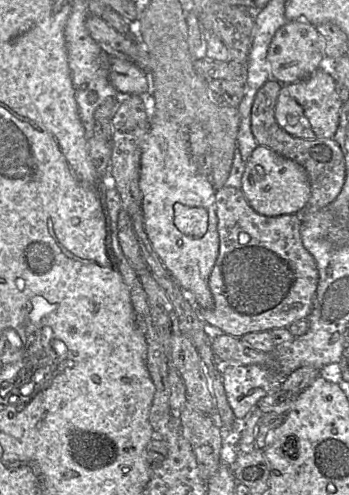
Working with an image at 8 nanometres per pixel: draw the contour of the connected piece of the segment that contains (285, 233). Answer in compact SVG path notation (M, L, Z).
M224 186L215 192L215 206L217 214L217 229L219 234L219 252L209 277L209 288L213 296L213 306L211 308L198 308L199 316L211 329L221 331L233 337L241 338L243 335L252 332L271 331L276 328L288 328L290 324L309 316L313 300L316 294L319 273L316 262L311 254L304 248L300 232L300 215L285 214L268 217L258 214L247 202L244 194L238 188Z

